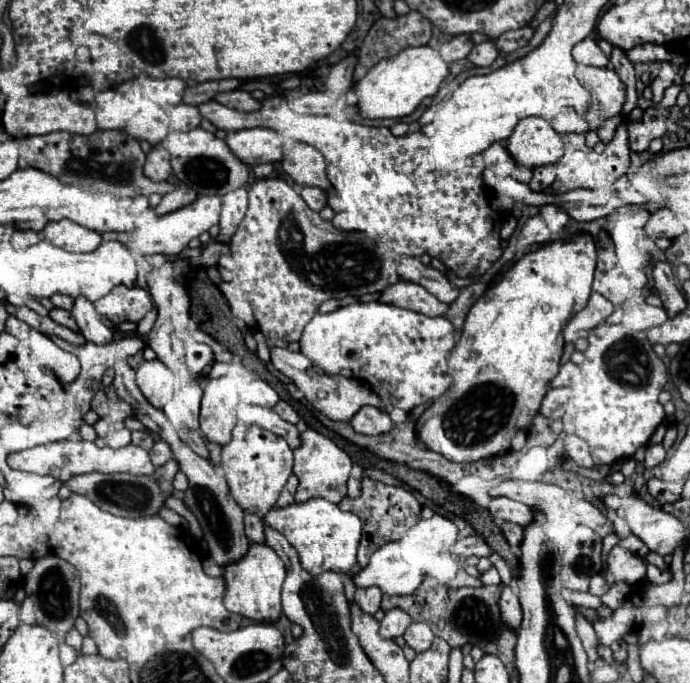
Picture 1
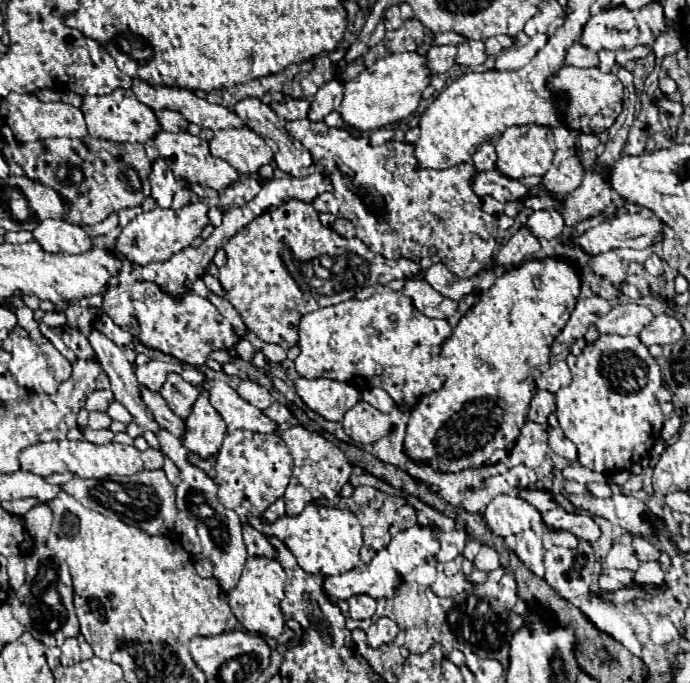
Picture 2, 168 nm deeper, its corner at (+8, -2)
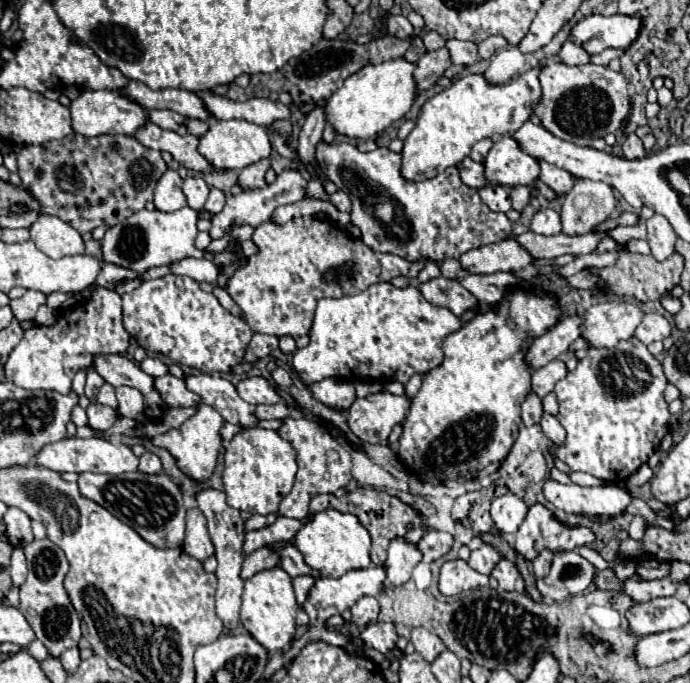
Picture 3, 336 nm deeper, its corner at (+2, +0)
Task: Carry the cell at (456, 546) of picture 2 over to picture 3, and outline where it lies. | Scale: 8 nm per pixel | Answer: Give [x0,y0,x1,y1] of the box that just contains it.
[418,530,454,562]

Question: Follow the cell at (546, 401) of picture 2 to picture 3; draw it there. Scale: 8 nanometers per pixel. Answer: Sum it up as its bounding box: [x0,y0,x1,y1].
[522,392,544,426]

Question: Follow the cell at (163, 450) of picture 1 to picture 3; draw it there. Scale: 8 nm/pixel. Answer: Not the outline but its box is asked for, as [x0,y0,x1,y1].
[138,450,162,474]

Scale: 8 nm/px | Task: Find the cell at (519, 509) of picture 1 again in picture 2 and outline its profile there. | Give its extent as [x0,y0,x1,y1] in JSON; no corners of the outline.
[484,494,538,538]

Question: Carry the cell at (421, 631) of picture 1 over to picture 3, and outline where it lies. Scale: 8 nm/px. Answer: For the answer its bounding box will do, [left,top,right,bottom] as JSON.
[410,628,446,662]

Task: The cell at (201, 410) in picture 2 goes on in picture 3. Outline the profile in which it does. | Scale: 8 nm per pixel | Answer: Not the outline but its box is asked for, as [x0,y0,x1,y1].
[150,402,224,480]

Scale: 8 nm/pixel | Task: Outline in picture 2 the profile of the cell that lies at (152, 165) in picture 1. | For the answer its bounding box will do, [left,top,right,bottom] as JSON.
[150,160,176,208]

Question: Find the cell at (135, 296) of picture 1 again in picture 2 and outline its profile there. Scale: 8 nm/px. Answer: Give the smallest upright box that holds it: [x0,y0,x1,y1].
[100,280,238,366]

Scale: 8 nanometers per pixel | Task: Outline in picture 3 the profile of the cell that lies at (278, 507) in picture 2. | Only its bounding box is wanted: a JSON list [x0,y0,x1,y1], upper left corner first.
[246,514,278,530]

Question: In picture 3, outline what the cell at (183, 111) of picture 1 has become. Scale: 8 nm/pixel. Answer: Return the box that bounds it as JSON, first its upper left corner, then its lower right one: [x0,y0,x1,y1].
[148,110,184,130]

